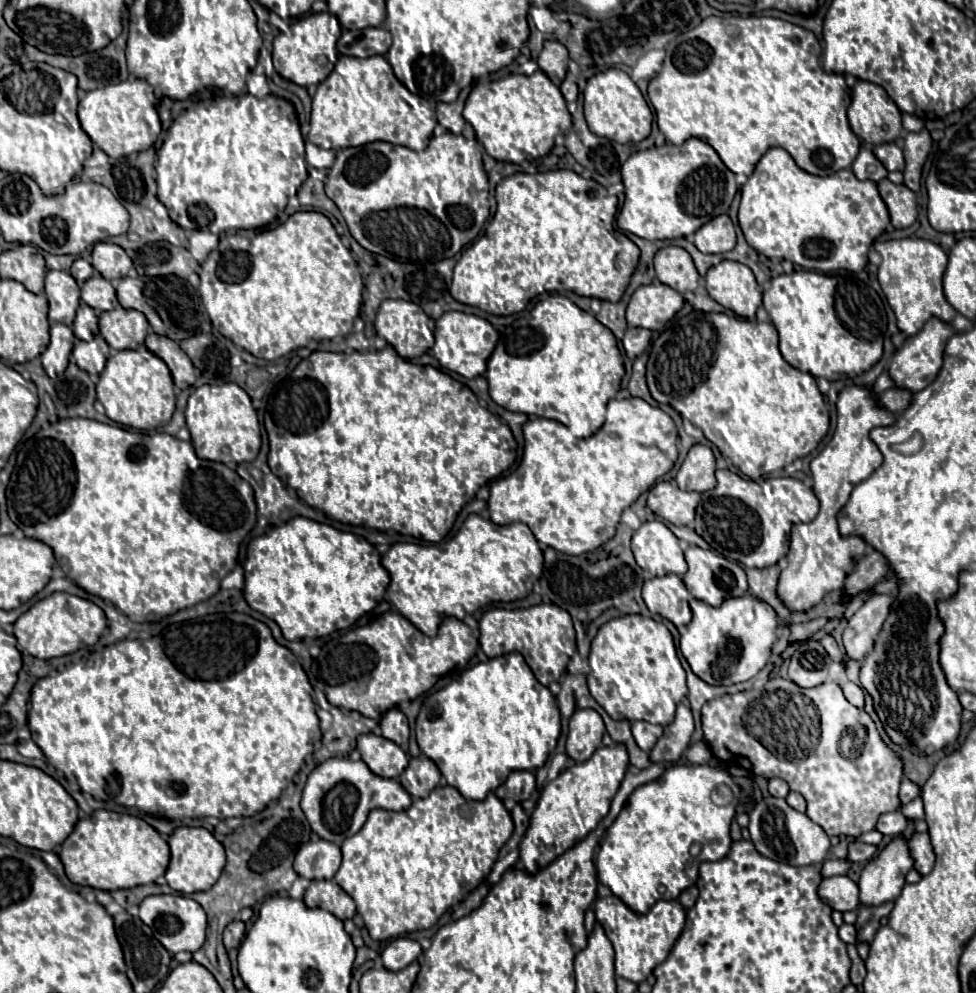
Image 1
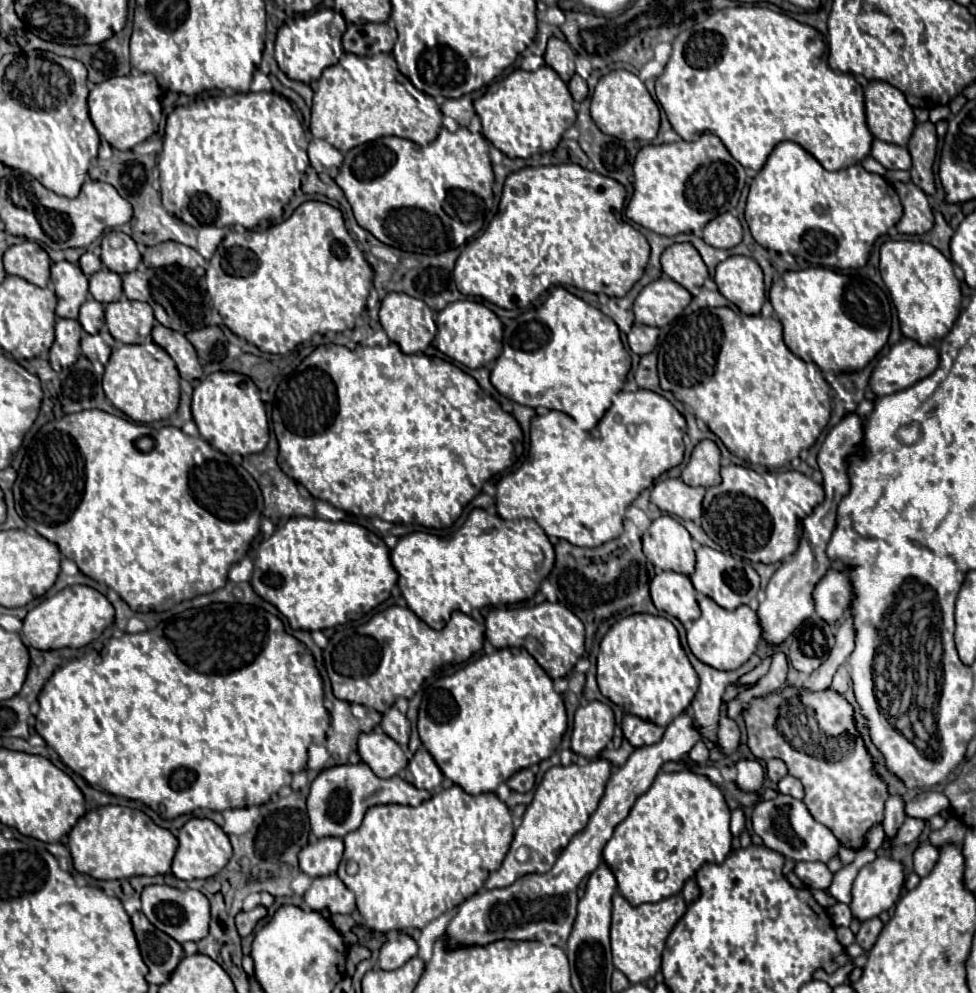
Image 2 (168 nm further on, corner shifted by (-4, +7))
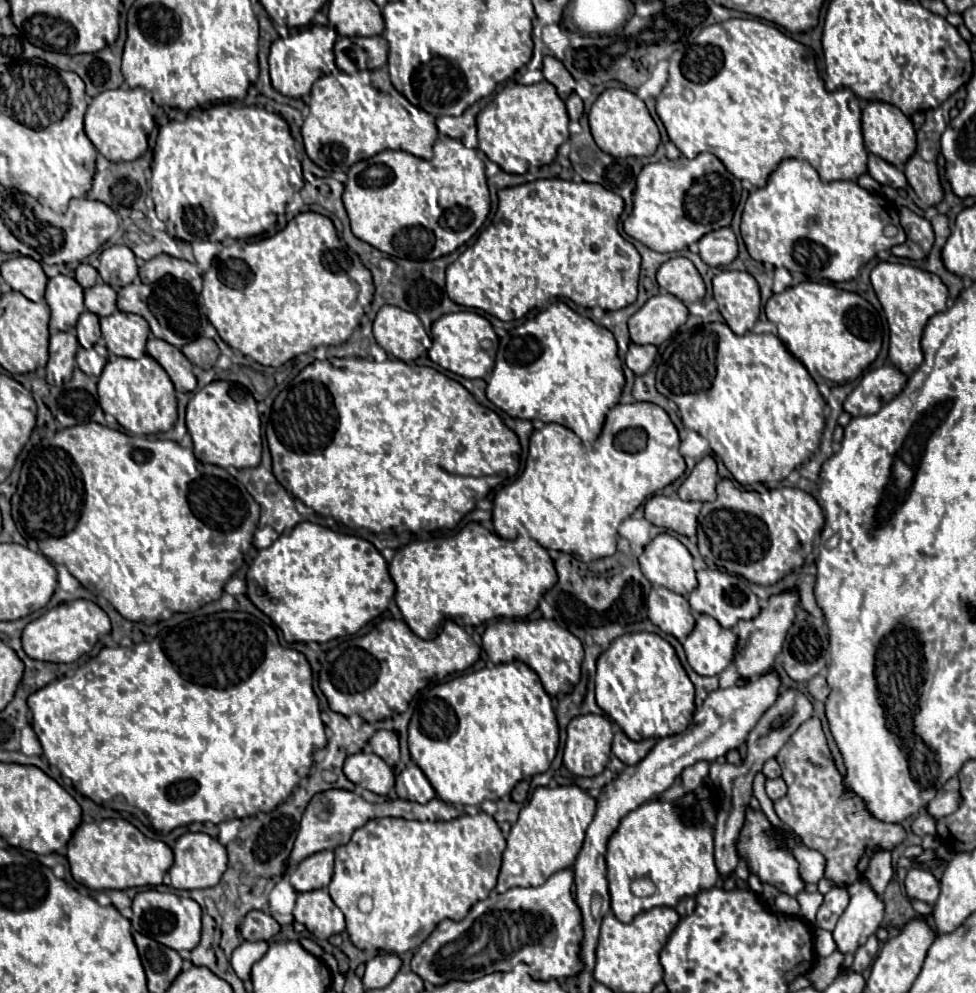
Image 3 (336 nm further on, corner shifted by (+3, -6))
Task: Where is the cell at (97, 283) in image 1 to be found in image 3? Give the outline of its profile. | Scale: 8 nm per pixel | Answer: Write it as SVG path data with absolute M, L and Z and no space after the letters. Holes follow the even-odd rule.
M107 283L85 289L85 307L95 315L111 315L117 309L117 295Z

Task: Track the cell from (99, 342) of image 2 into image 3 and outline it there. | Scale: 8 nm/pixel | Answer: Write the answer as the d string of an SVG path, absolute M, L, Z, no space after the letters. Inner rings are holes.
M96 344L92 348L79 348L76 361L77 366L87 375L99 377L107 363L108 351L105 346Z

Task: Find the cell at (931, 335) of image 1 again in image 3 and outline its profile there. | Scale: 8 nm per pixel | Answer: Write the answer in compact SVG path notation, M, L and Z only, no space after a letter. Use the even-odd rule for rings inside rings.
M883 365L879 369L873 369L867 375L863 375L863 379L851 391L851 395L847 395L843 411L849 413L851 417L873 415L895 395L899 395L903 383L907 383L907 377L893 365Z

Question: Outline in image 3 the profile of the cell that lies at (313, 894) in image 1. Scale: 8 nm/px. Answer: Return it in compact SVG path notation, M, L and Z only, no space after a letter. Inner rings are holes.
M323 889L299 893L293 915L295 921L303 923L315 939L327 939L345 929L343 913Z

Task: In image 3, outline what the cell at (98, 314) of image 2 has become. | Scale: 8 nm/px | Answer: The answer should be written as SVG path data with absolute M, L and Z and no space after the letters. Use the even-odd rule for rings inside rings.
M83 311L77 323L77 339L79 343L89 349L101 339L101 329L99 329L99 317L91 311Z

